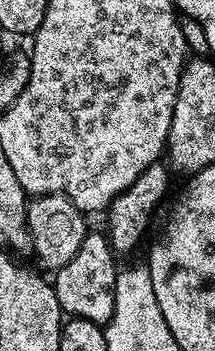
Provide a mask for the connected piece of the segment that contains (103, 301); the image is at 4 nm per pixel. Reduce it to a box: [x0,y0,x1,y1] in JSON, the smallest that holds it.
[52,233,119,327]

